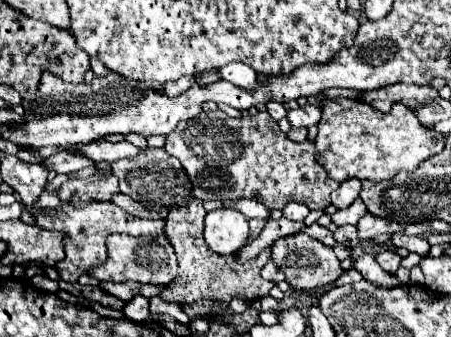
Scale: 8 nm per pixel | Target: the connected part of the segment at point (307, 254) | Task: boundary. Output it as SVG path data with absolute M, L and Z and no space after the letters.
M297 233L285 239L279 239L273 247L271 247L271 261L285 273L287 283L293 289L317 289L317 287L327 287L331 283L335 283L335 279L343 273L339 259L333 253L333 247L323 245L321 241L305 235L305 233Z

